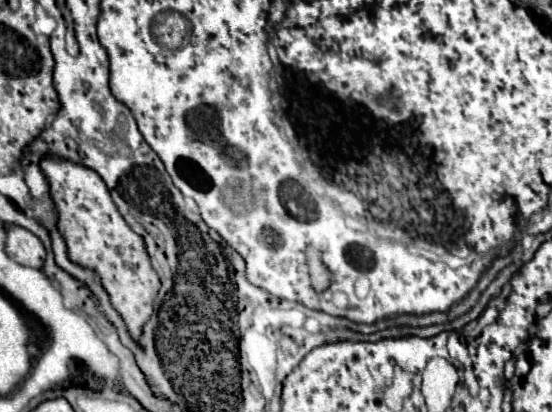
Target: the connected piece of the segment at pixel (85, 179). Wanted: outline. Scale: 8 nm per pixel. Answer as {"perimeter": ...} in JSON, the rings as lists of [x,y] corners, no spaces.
{"perimeter":[[[56,158],[44,160],[42,170],[48,178],[50,192],[60,214],[58,228],[66,238],[68,256],[74,262],[98,272],[104,288],[110,294],[110,302],[124,318],[130,336],[138,338],[144,322],[152,314],[152,304],[160,286],[160,280],[150,266],[142,238],[132,232],[118,214],[106,184],[94,170]]]}

